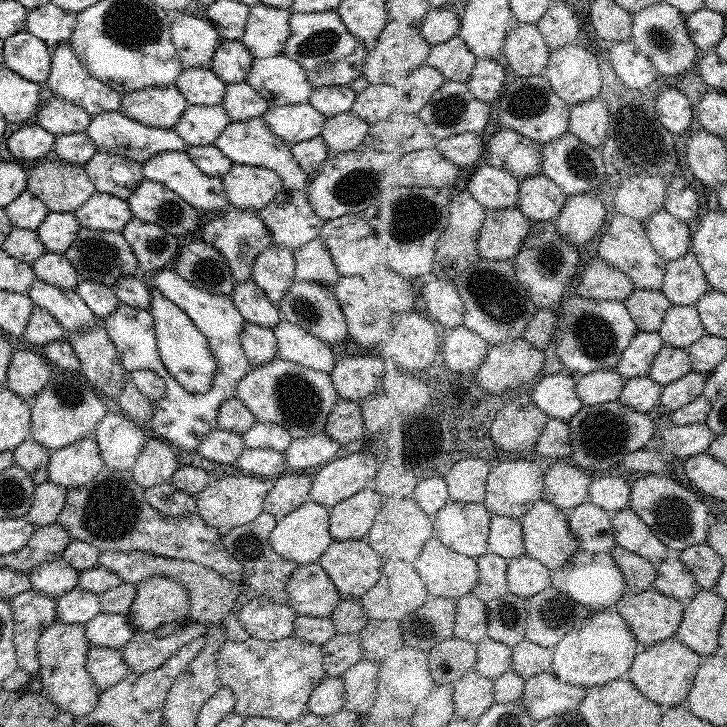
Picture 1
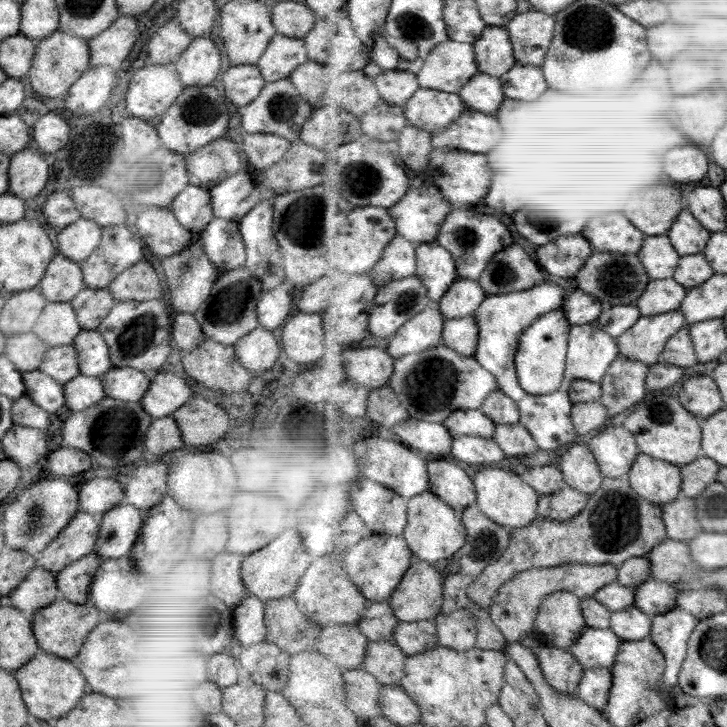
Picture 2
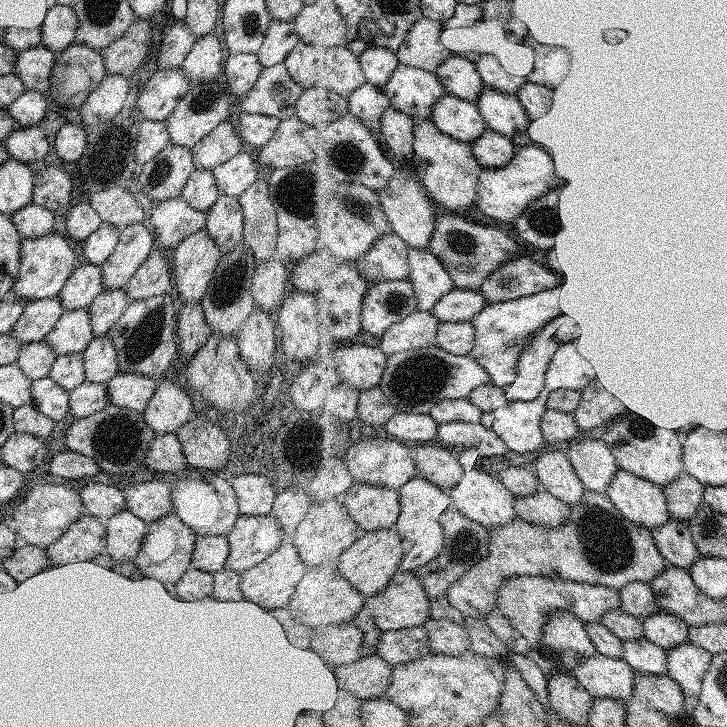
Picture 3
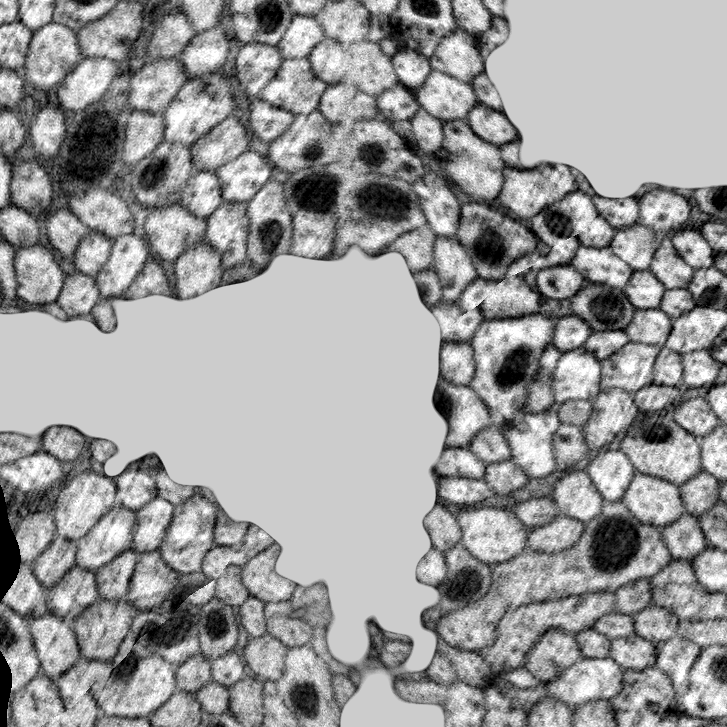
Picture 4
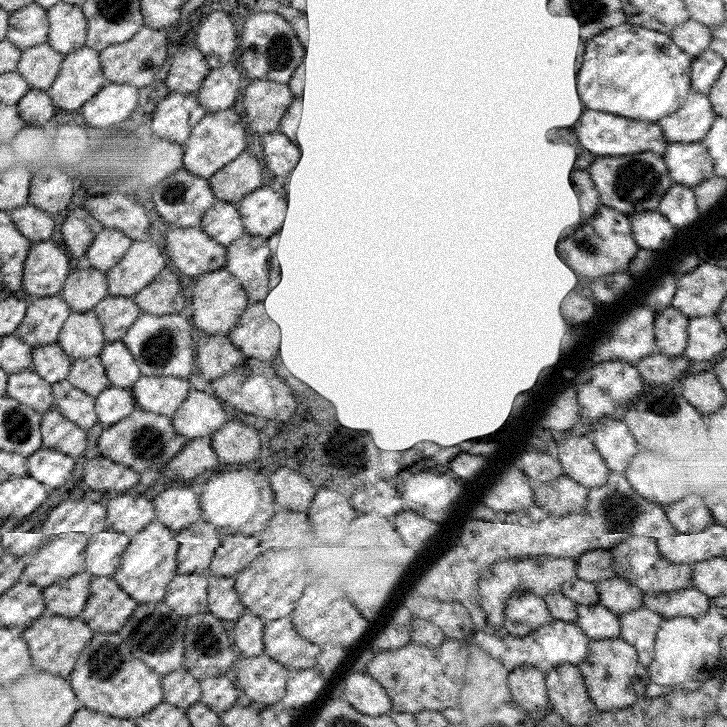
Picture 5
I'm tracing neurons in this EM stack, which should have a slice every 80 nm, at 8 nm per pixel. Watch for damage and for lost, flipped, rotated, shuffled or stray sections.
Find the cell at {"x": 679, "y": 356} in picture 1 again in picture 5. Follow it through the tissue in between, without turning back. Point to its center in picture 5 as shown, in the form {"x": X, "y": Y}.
{"x": 87, "y": 375}

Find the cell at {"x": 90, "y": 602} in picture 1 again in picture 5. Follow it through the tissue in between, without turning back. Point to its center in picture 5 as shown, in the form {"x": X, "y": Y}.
{"x": 597, "y": 622}

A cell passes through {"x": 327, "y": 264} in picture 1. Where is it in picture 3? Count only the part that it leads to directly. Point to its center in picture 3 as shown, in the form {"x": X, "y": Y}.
{"x": 392, "y": 260}

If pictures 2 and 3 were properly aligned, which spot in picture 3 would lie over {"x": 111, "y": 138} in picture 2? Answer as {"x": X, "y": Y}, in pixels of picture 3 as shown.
{"x": 127, "y": 138}

